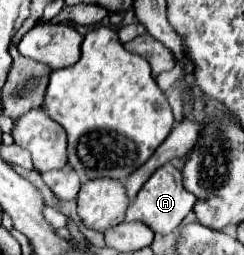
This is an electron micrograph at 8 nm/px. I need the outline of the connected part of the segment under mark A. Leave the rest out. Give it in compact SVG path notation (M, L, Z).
M166 163L160 169L156 169L154 175L144 183L144 187L136 195L134 203L126 211L126 221L142 221L154 233L166 235L166 233L172 233L178 229L182 219L192 211L194 203L196 203L196 197L184 189L180 171L172 163Z

